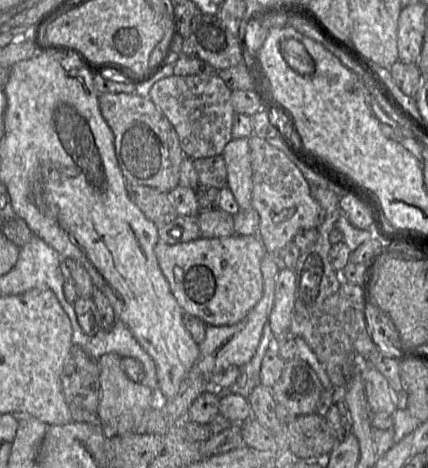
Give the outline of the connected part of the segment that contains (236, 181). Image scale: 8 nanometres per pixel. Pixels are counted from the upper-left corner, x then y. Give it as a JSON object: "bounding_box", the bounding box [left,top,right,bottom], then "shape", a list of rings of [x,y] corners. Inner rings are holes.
{"bounding_box":[221,138,252,208],"shape":[[[248,138],[232,139],[221,155],[226,163],[227,187],[239,208],[252,208],[252,168]]]}

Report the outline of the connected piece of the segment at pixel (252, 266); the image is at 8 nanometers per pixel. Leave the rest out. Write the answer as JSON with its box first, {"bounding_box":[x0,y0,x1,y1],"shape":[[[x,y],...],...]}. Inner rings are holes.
{"bounding_box":[154,235,267,327],"shape":[[[259,235],[199,238],[175,245],[159,241],[154,251],[163,275],[170,285],[170,290],[183,312],[199,318],[207,326],[222,327],[237,324],[247,316],[263,296],[261,261],[267,250]]]}

